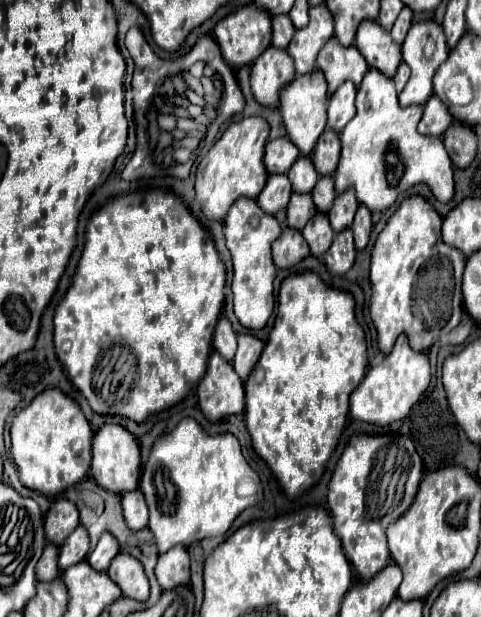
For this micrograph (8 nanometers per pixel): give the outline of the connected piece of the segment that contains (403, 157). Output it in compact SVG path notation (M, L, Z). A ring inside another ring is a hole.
M367 70L359 94L357 114L347 122L341 138L341 160L335 172L335 190L341 194L347 188L355 188L357 200L371 212L385 210L399 194L413 188L415 184L427 184L439 202L453 198L453 166L441 138L425 136L417 132L417 122L423 114L423 106L401 108L393 80L379 70ZM387 154L397 154L393 164L387 162ZM393 176L393 184L389 182Z

